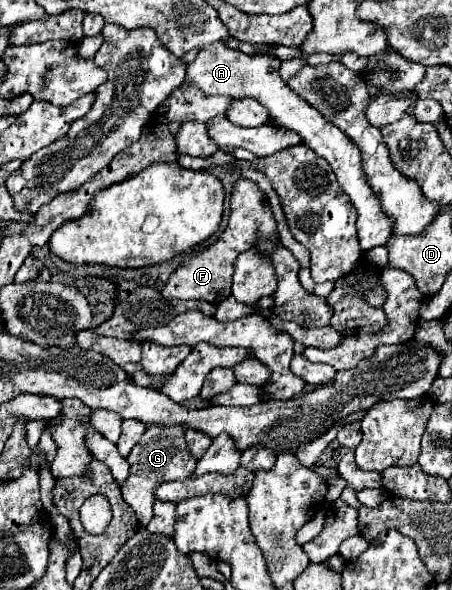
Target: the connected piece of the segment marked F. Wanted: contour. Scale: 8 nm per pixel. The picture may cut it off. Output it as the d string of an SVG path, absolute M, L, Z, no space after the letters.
M239 178L233 184L229 224L227 224L225 232L221 234L221 238L215 244L211 244L209 248L193 254L191 258L185 258L183 264L169 276L161 294L167 300L173 300L173 298L191 300L191 298L195 298L195 300L205 300L211 304L219 304L227 296L231 296L233 262L241 252L253 248L253 232L257 232L257 228L273 228L273 232L277 232L271 208L261 204L261 200L263 200L263 192L257 188L257 184L253 184L247 178Z

